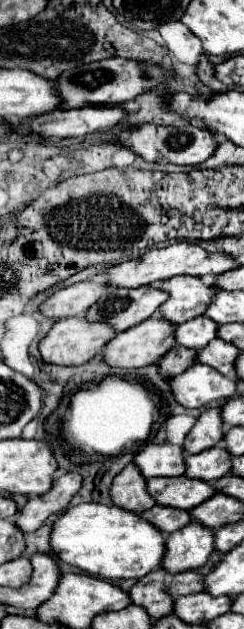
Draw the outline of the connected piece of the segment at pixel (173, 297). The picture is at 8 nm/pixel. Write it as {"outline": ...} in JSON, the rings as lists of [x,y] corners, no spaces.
{"outline":[[[174,276],[170,280],[156,282],[154,286],[170,294],[170,298],[160,306],[160,314],[172,324],[182,324],[202,316],[208,302],[212,302],[218,292],[216,286],[206,286],[196,276]]]}

